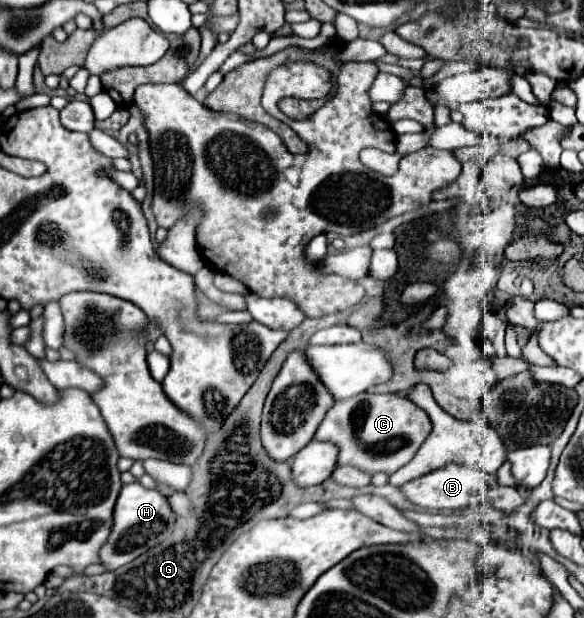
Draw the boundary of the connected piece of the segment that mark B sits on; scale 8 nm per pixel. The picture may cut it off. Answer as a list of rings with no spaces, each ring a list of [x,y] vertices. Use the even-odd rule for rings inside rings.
[[[446,464],[426,476],[420,476],[408,484],[402,486],[402,492],[404,496],[416,504],[416,506],[422,506],[426,510],[456,510],[456,508],[466,508],[470,506],[472,498],[478,496],[480,502],[486,502],[490,504],[492,508],[496,510],[504,510],[504,512],[510,512],[510,510],[516,510],[520,504],[526,502],[524,496],[520,496],[514,488],[504,488],[496,482],[496,474],[488,474],[484,470],[476,470],[476,468],[466,468],[462,464]]]

